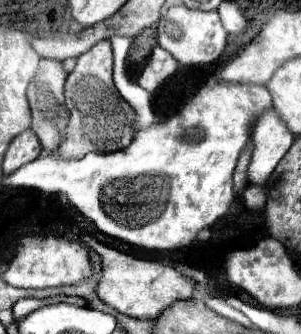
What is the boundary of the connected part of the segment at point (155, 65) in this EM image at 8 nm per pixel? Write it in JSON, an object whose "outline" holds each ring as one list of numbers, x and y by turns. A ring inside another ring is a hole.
{"outline":[[156,46,146,68,138,78,138,84,148,92,156,92,176,72,176,68,178,68,178,62,160,46]]}

